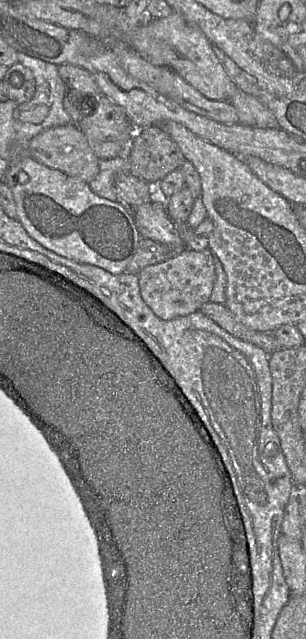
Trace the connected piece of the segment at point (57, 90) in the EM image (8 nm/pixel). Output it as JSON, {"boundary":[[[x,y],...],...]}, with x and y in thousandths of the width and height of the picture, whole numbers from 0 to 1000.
{"boundary":[[[56,81],[56,92],[59,92],[59,97],[65,97],[78,105],[92,106],[105,113],[114,124],[114,147],[108,153],[85,161],[59,164],[56,167],[59,175],[62,177],[69,175],[69,180],[72,180],[72,177],[105,174],[114,167],[127,164],[147,164],[160,169],[160,175],[150,186],[134,192],[124,192],[124,194],[98,192],[98,191],[78,189],[75,186],[65,189],[72,192],[82,192],[82,194],[88,192],[105,197],[137,197],[137,205],[163,202],[163,200],[229,194],[229,191],[235,189],[232,182],[209,171],[209,166],[206,166],[206,156],[216,146],[216,136],[209,128],[190,117],[190,103],[98,89],[69,81]]]}

